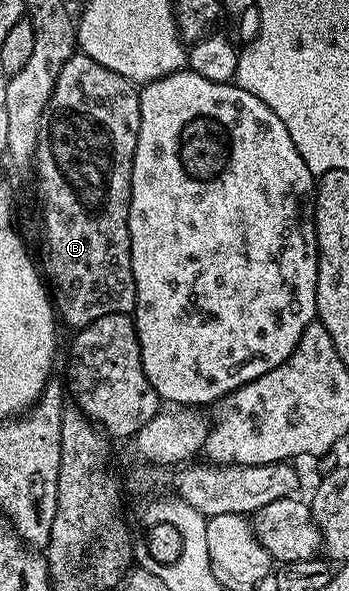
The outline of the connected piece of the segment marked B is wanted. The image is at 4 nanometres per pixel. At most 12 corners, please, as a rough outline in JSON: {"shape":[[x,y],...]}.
{"shape":[[73,53],[34,172],[71,329],[135,312],[137,84]]}

